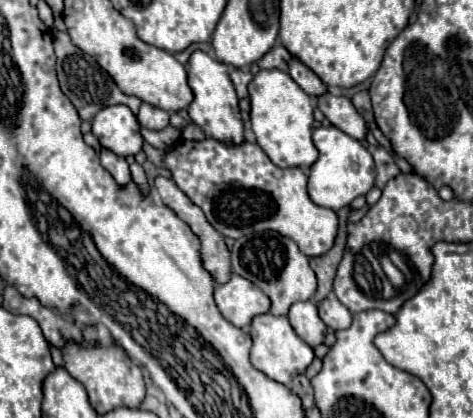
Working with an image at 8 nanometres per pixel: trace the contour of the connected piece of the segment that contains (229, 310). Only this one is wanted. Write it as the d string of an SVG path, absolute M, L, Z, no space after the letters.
M233 275L225 285L217 285L215 303L221 315L241 329L249 329L253 317L269 313L271 309L271 299L257 285L239 275Z

